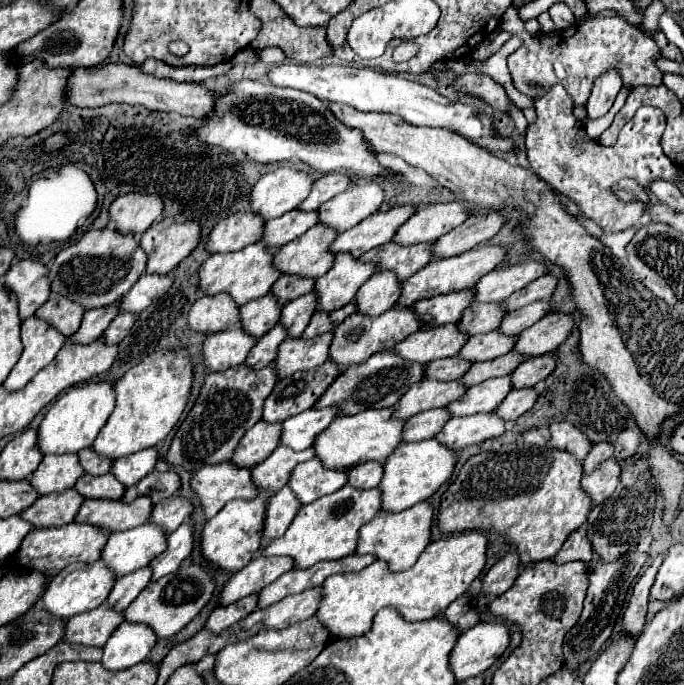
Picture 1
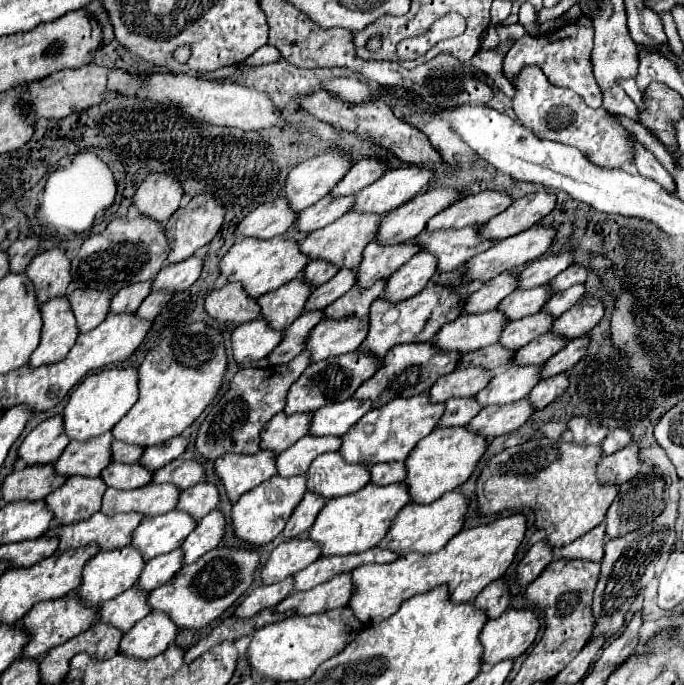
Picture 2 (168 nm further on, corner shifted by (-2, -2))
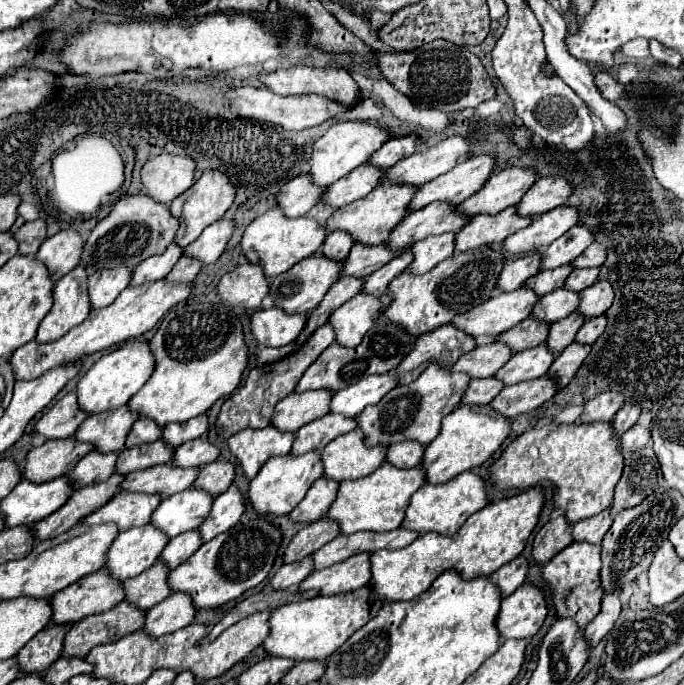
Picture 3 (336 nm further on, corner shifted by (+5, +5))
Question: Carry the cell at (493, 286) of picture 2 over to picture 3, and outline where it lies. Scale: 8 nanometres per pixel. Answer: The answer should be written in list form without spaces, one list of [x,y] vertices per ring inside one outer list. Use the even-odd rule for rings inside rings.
[[[541,252],[517,258],[513,264],[507,264],[499,276],[499,288],[509,292],[509,290],[517,290],[519,286],[523,286],[527,282],[527,278],[539,274],[539,262],[543,260]]]

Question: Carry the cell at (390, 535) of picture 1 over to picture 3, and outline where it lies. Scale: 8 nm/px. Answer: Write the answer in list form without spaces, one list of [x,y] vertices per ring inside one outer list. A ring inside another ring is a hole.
[[[467,470],[467,472],[461,472],[457,478],[449,480],[447,484],[435,484],[435,486],[431,486],[429,482],[423,484],[413,494],[401,526],[409,528],[409,530],[417,530],[421,534],[423,532],[439,532],[443,536],[451,536],[463,526],[463,522],[471,514],[485,508],[487,504],[489,504],[489,494],[485,490],[485,480],[477,472]]]

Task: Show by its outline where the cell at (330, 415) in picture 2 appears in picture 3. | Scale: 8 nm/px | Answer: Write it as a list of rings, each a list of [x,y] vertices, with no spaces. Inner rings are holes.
[[[391,374],[361,378],[357,384],[335,392],[331,400],[331,412],[339,412],[343,416],[357,416],[363,412],[365,406],[377,404],[395,386],[397,378],[393,378]]]

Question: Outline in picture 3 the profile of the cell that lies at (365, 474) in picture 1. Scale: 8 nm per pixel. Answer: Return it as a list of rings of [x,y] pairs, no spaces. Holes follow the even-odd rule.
[[[401,442],[395,446],[389,446],[387,460],[397,468],[415,468],[423,460],[425,444],[419,442]]]

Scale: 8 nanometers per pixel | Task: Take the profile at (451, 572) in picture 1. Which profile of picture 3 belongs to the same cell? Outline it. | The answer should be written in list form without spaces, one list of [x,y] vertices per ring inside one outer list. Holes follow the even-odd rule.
[[[543,486],[529,488],[515,496],[503,498],[485,506],[467,518],[467,522],[453,536],[421,534],[413,544],[401,550],[377,550],[371,554],[371,586],[385,602],[411,600],[429,590],[433,580],[447,568],[455,568],[465,580],[477,576],[491,576],[503,564],[517,558],[529,536],[533,534],[541,508],[545,504]]]

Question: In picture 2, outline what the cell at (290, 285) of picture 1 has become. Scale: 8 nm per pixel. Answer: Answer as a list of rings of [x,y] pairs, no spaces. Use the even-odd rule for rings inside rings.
[[[310,261],[306,265],[302,277],[312,289],[316,289],[316,287],[324,285],[326,281],[330,281],[336,273],[338,273],[338,269],[334,265],[330,265],[330,263],[326,263],[326,261]]]

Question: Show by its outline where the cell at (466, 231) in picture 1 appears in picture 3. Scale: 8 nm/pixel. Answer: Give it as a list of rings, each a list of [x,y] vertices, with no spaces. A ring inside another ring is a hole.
[[[565,176],[539,178],[535,186],[531,186],[531,190],[527,190],[523,200],[517,204],[517,210],[521,216],[537,216],[565,204],[571,194],[573,186]]]

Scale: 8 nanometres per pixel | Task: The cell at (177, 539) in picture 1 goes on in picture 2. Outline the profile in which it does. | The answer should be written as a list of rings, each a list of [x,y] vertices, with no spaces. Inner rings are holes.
[[[214,509],[204,519],[198,521],[194,531],[186,537],[184,545],[180,547],[184,553],[182,563],[190,565],[198,557],[202,557],[210,549],[214,549],[220,543],[222,533],[224,533],[224,515],[218,509]]]

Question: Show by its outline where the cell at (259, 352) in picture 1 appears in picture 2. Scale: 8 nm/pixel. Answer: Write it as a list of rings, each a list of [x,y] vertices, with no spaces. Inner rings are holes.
[[[322,311],[316,313],[302,313],[290,327],[284,329],[284,337],[280,341],[280,345],[266,357],[266,361],[270,365],[284,365],[288,361],[292,361],[296,355],[302,353],[304,349],[304,341],[310,333],[310,329],[322,321]]]

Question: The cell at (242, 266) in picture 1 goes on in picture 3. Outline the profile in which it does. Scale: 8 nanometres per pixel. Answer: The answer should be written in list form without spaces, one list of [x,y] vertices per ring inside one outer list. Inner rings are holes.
[[[273,208],[273,210],[267,210],[263,216],[255,218],[245,228],[241,246],[243,246],[243,254],[251,262],[263,266],[265,274],[269,278],[275,278],[277,274],[287,272],[299,260],[319,252],[323,242],[325,242],[325,238],[327,238],[327,234],[329,234],[329,230],[323,224],[319,224],[317,220],[313,220],[313,218],[307,218],[307,216],[287,218],[279,208]]]

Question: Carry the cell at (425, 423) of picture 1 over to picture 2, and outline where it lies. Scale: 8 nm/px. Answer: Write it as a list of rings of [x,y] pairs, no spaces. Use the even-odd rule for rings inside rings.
[[[470,397],[470,399],[450,399],[446,401],[446,409],[442,413],[442,421],[438,421],[436,427],[464,427],[466,421],[470,421],[482,407]]]

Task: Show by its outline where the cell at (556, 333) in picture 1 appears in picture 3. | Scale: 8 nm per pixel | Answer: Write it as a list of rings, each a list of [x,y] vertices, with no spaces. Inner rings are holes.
[[[599,280],[581,292],[581,304],[577,310],[587,318],[595,318],[601,316],[613,304],[613,300],[615,300],[615,292],[611,284],[607,280]]]

